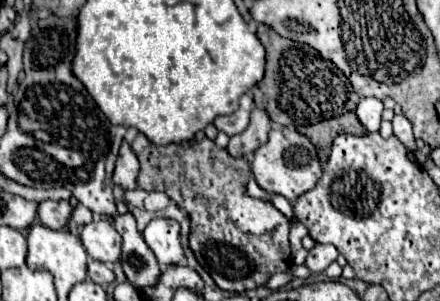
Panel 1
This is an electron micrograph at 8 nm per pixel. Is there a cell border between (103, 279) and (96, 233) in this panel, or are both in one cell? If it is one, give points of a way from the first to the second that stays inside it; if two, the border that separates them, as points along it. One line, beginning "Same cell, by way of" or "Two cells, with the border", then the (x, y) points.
Two cells, with the border (89, 256), (92, 257), (92, 259), (96, 259), (96, 261), (102, 261), (102, 263), (111, 266)

